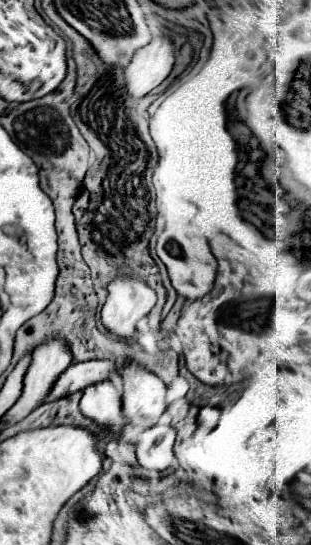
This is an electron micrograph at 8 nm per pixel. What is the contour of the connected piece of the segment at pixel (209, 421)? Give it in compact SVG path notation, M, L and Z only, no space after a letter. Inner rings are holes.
M203 408L203 412L199 414L199 424L207 424L207 426L215 426L219 418L219 410L217 408Z

